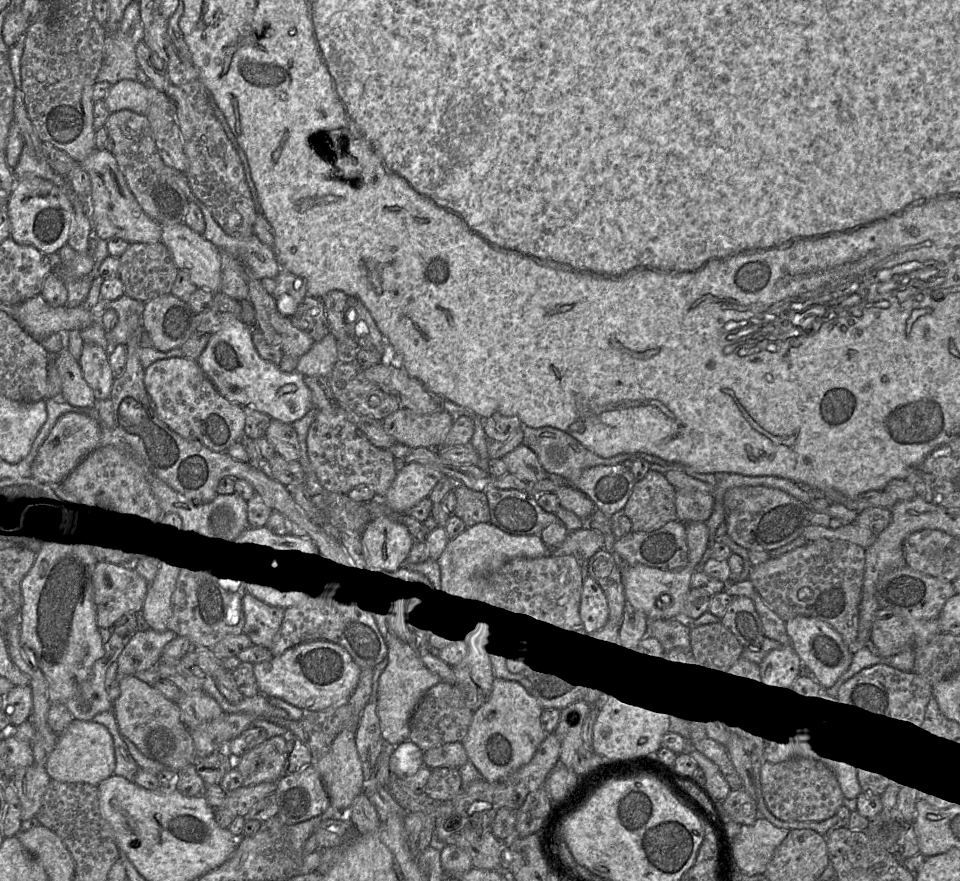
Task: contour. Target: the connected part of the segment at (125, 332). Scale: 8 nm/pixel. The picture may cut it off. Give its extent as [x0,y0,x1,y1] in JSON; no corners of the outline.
[91,294,145,350]

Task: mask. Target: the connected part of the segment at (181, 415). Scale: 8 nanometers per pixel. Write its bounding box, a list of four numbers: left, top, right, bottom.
[144,357,246,452]

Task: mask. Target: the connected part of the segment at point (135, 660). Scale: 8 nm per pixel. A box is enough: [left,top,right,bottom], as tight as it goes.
[107,629,177,703]

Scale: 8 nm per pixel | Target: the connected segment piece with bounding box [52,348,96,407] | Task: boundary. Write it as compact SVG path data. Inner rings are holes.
M67 348L52 355L55 355L56 366L62 381L62 399L72 406L94 407L96 398L83 377L79 361Z

